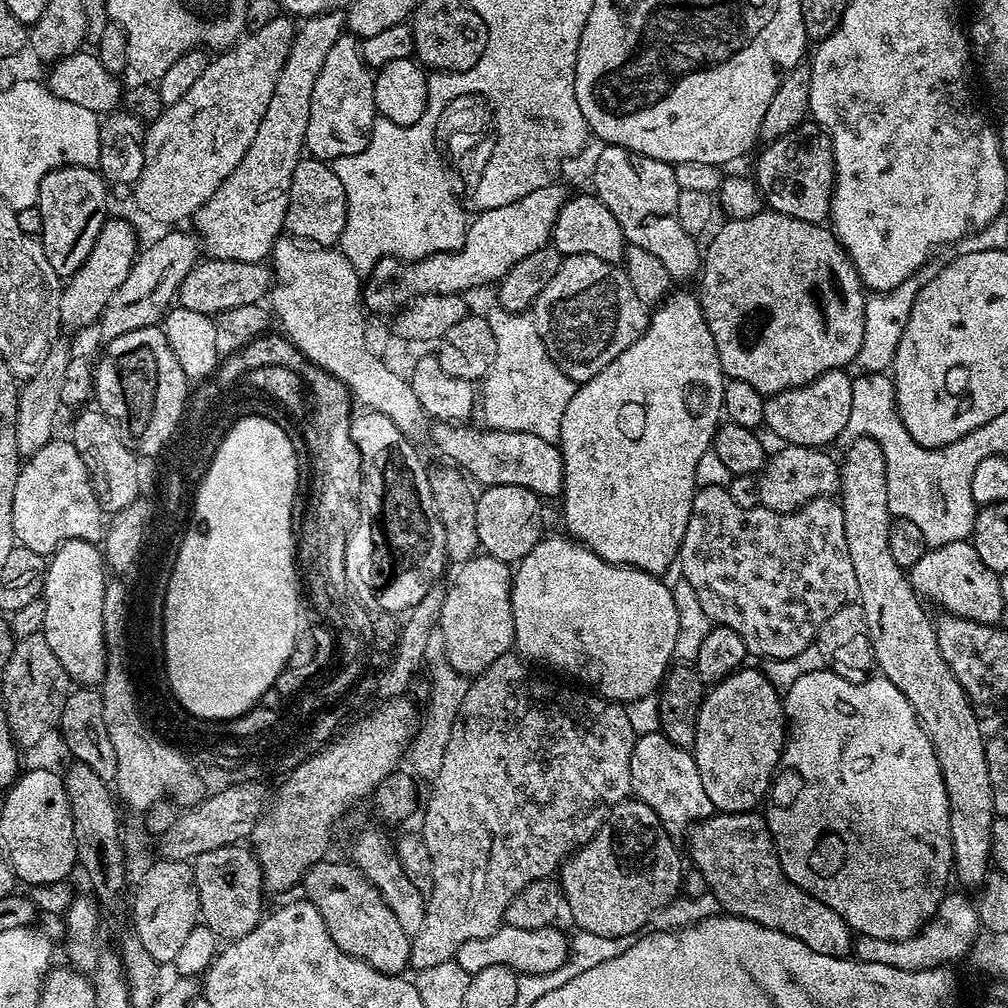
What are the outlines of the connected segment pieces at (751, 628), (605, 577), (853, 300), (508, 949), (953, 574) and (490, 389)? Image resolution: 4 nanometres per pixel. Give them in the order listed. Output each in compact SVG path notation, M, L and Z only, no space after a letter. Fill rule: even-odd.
M706 485L697 487L692 499L690 518L686 526L686 534L680 543L680 554L678 557L679 575L690 586L694 586L694 594L698 594L698 602L702 602L702 610L706 610L708 619L713 625L723 626L734 630L742 638L749 653L753 657L764 656L768 660L781 660L782 658L794 658L794 654L802 654L817 639L820 626L826 622L834 610L838 610L844 604L851 604L859 597L858 574L854 574L854 558L850 558L850 546L846 538L846 526L844 525L844 510L831 495L817 496L810 503L802 505L794 512L778 512L774 508L759 506L752 512L754 520L754 532L748 532L746 517L750 512L746 505L739 504L734 497L728 493L725 485Z
M545 535L534 550L519 561L514 572L512 617L516 631L515 647L520 647L519 655L529 661L545 660L572 676L581 676L597 684L599 695L607 699L631 702L649 695L652 687L664 680L673 663L680 622L672 588L660 580L663 579L659 575L640 568L607 564L597 552L567 535Z
M765 210L754 214L754 218L742 218L741 220L729 219L728 224L724 224L720 229L715 229L716 237L709 242L708 248L706 244L706 251L702 256L702 271L699 273L698 281L700 280L700 292L698 291L698 299L700 302L700 309L704 312L704 321L708 323L708 329L710 334L714 338L714 346L716 347L716 353L720 359L720 366L724 369L725 377L733 380L741 380L742 382L750 382L750 386L754 386L754 390L765 394L775 394L778 392L784 392L788 388L797 388L803 384L809 384L814 378L818 378L822 374L827 372L834 372L843 369L844 364L852 364L855 361L856 355L859 352L859 347L862 346L863 342L863 328L864 328L864 305L866 301L866 292L862 287L862 281L860 275L856 272L856 267L852 264L852 259L848 256L848 251L844 248L844 245L840 243L840 239L836 237L835 231L831 227L825 226L823 223L811 224L806 220L799 220L798 218L792 218L781 212L773 212L771 210Z
M501 926L486 938L474 938L470 942L462 942L454 957L456 964L468 972L469 977L476 976L486 966L506 966L520 976L530 974L550 974L550 970L558 970L568 960L570 951L569 937L559 932L559 927L539 928L538 930L522 930L518 926Z
M968 540L929 547L928 553L910 569L912 587L921 597L933 600L945 608L945 613L962 620L977 620L995 625L1006 612L1003 604L1001 577L982 562L978 550Z
M492 308L486 312L490 322L490 330L494 330L494 338L498 342L498 350L494 354L494 362L488 368L484 384L484 420L483 423L492 429L502 431L526 431L549 442L560 439L562 418L566 414L566 406L574 391L574 381L558 367L550 358L542 338L538 334L536 324L531 315L511 312L508 308Z

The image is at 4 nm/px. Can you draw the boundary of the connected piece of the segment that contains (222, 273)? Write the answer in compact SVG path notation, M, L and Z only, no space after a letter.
M207 259L196 262L188 272L179 277L180 289L176 292L175 301L179 307L209 314L225 314L234 307L261 303L269 295L270 272L263 263L247 264L241 260Z

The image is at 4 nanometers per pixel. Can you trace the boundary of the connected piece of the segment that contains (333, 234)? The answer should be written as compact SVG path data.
M301 158L292 175L288 191L288 213L284 216L284 228L293 237L318 245L335 245L344 231L347 220L345 188L335 169L325 161L315 158Z

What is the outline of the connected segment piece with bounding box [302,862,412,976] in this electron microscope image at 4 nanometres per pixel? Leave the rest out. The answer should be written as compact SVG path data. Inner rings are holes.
M313 863L302 881L302 889L308 895L305 896L307 903L314 905L318 914L322 914L322 922L326 922L330 938L334 938L346 954L388 976L403 973L403 968L407 969L412 959L412 937L402 930L398 918L394 918L394 910L390 910L371 880L359 867L349 864Z

